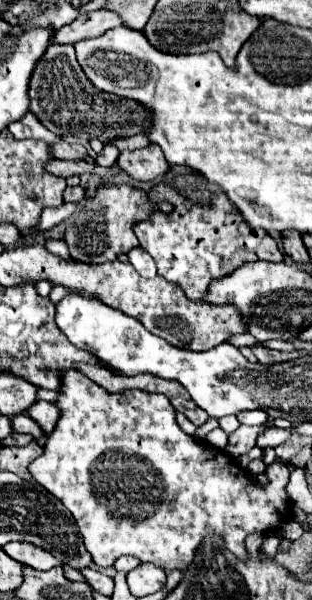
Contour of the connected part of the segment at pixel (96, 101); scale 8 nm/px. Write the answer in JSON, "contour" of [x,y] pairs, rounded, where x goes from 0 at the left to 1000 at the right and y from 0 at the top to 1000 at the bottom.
{"contour":[[[173,72],[154,78],[147,92],[122,102],[96,132],[96,185],[128,198],[128,205],[192,228],[256,222],[276,225],[288,188],[474,188],[455,175],[417,165],[385,165],[359,155],[301,148],[269,118],[237,95],[237,75]]]}

